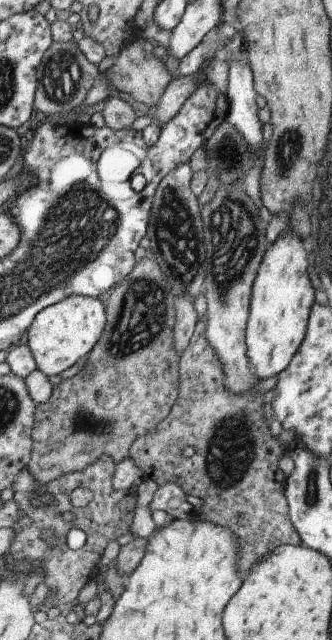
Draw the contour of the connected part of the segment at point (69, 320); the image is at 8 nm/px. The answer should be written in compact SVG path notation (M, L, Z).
M71 295L45 307L36 314L26 330L26 345L35 368L46 377L59 375L90 353L102 335L104 326L105 308L97 298Z

